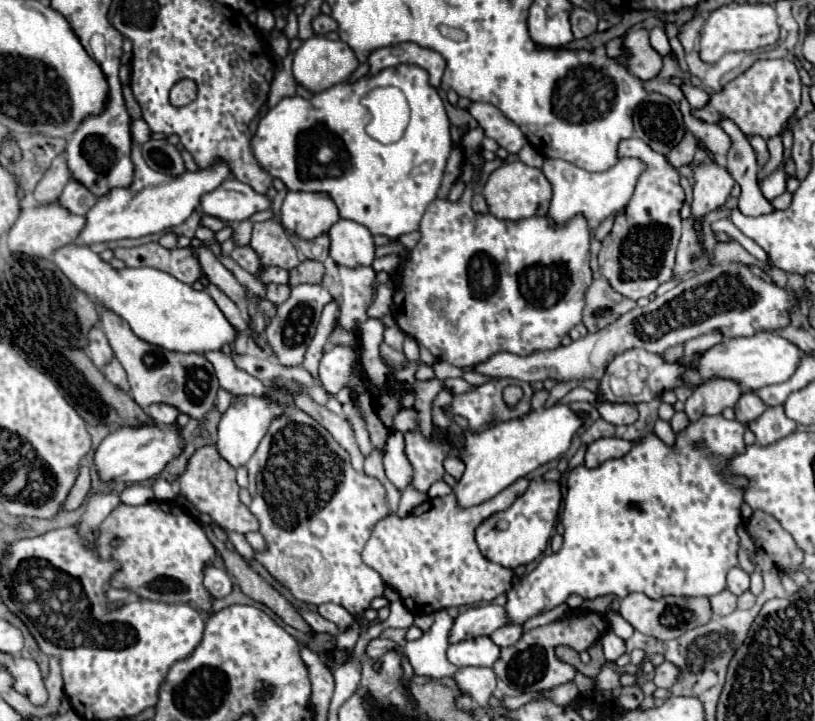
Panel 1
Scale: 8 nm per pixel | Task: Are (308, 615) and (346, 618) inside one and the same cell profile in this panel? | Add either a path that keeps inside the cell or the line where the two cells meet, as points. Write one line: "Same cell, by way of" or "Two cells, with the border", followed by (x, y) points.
Two cells, with the border (315, 610), (321, 616), (323, 616), (325, 620), (330, 620), (333, 624), (336, 624), (339, 633)

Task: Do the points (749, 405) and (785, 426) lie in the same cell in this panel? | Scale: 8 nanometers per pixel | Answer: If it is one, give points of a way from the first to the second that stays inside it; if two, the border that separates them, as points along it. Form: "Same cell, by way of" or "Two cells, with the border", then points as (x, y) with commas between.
Two cells, with the border (748, 427), (768, 407)

